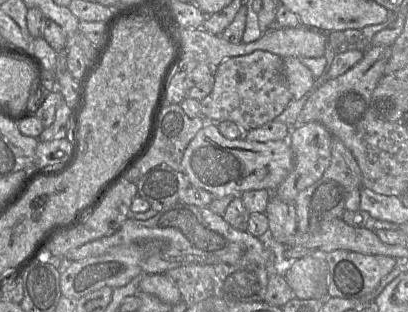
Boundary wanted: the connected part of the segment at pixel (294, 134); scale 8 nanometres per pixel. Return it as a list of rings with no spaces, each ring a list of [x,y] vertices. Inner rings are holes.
[[[310,122],[298,127],[290,127],[287,139],[294,155],[294,167],[281,185],[274,191],[282,201],[294,204],[299,193],[317,182],[328,168],[331,161],[333,135],[319,122]],[[291,128],[293,128],[291,130]]]

